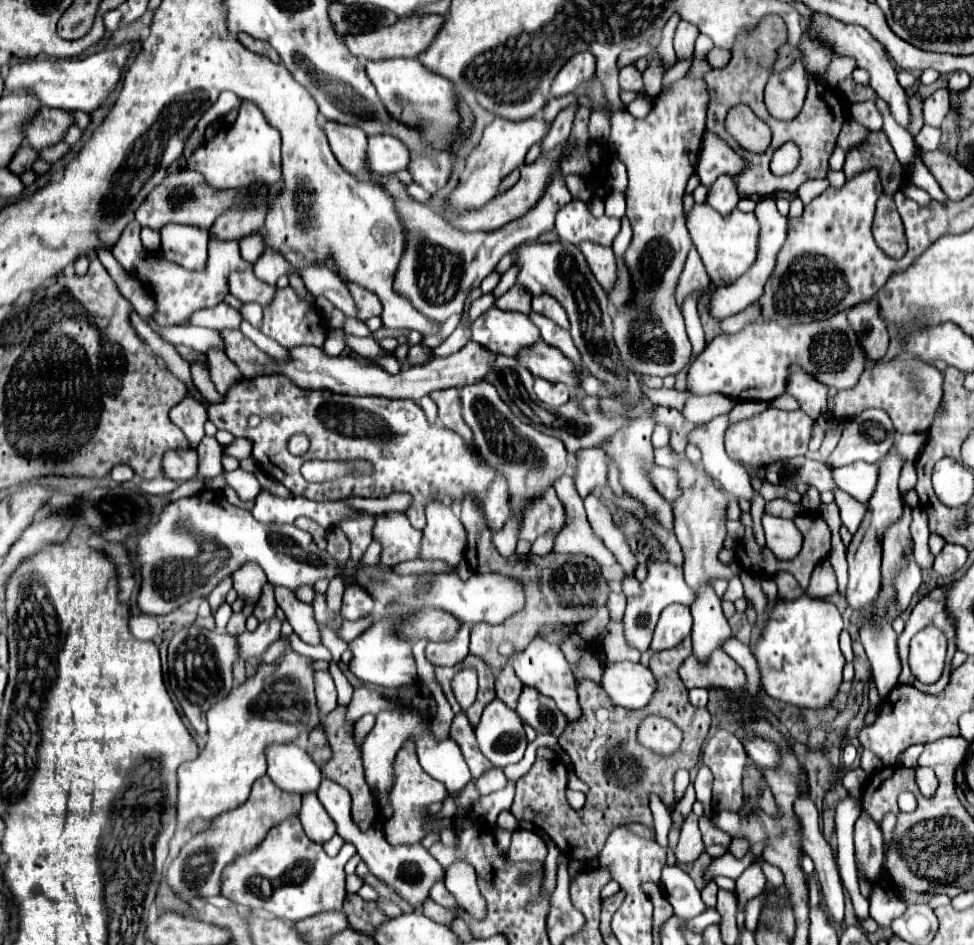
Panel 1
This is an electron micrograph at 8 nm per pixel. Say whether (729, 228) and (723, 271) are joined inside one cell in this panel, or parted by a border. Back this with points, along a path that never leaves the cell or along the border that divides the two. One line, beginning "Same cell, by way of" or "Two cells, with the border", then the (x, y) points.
Same cell, by way of (728, 250)

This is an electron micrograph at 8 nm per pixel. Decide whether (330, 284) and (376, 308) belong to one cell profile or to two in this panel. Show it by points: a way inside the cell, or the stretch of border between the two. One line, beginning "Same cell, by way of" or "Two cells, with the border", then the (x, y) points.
Two cells, with the border (345, 282), (358, 306), (360, 319)

